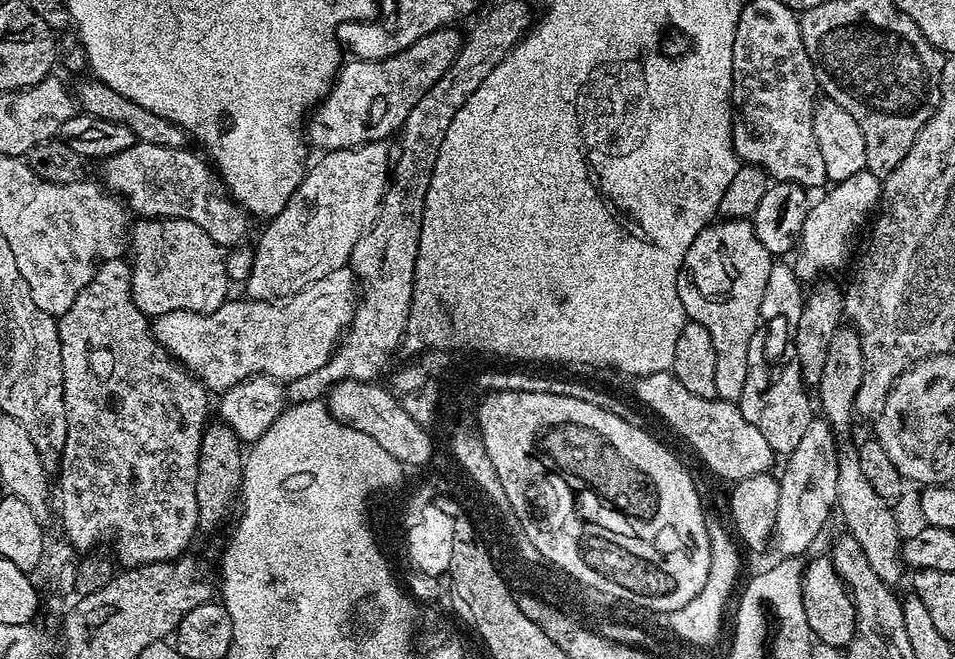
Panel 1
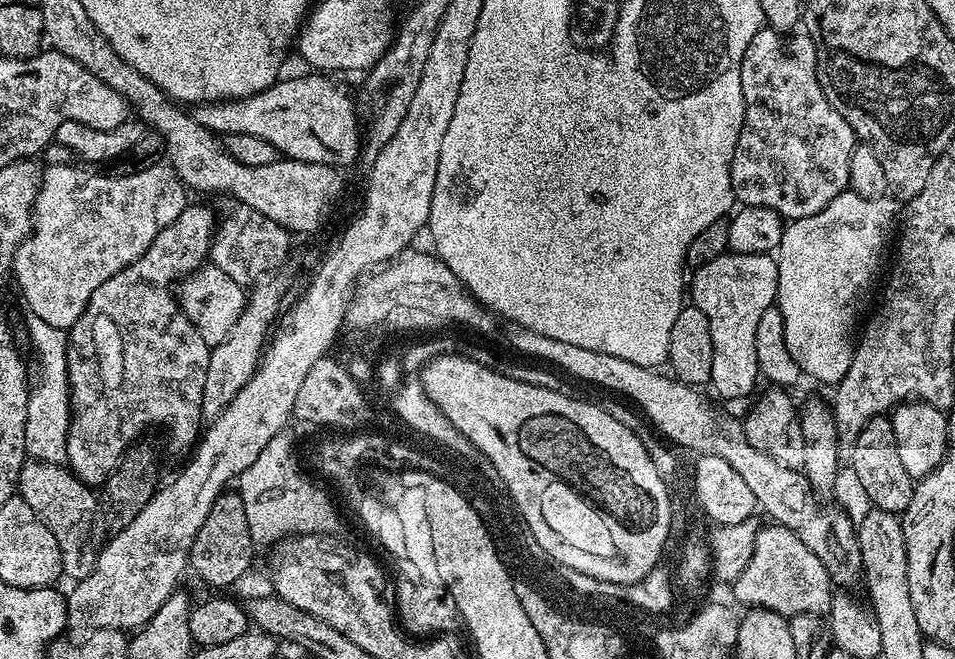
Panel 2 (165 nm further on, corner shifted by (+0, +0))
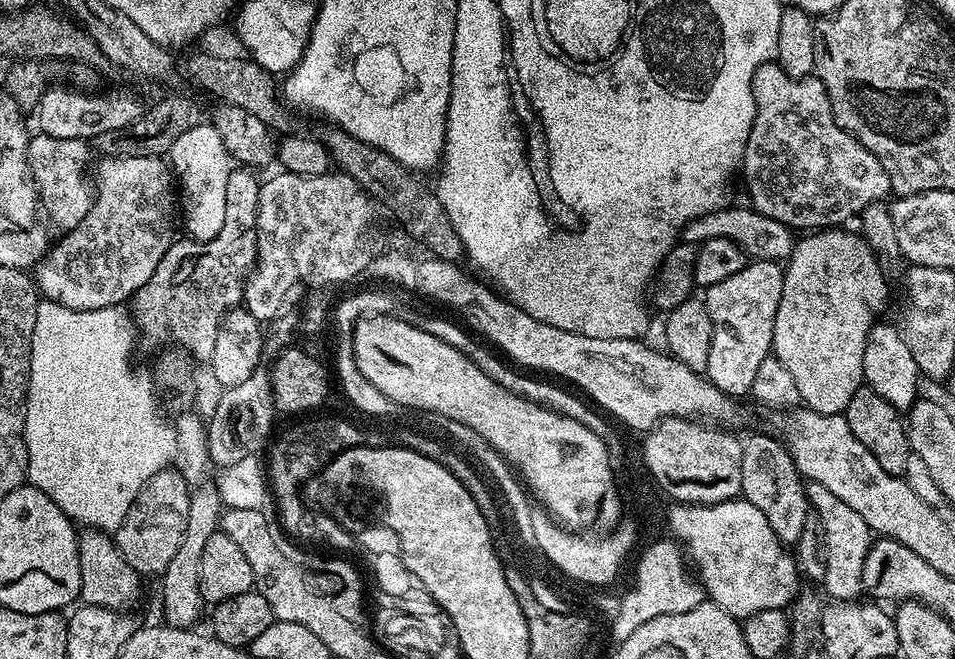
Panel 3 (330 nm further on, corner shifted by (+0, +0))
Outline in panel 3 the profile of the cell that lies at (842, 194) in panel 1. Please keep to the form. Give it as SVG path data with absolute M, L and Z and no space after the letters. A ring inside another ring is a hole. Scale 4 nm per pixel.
M840 226L816 230L795 243L784 268L782 298L778 302L772 335L772 352L794 377L803 407L830 416L841 415L850 398L854 398L864 384L862 358L868 335L872 325L881 319L880 311L888 304L889 277L884 265L863 235L844 231L848 230Z

